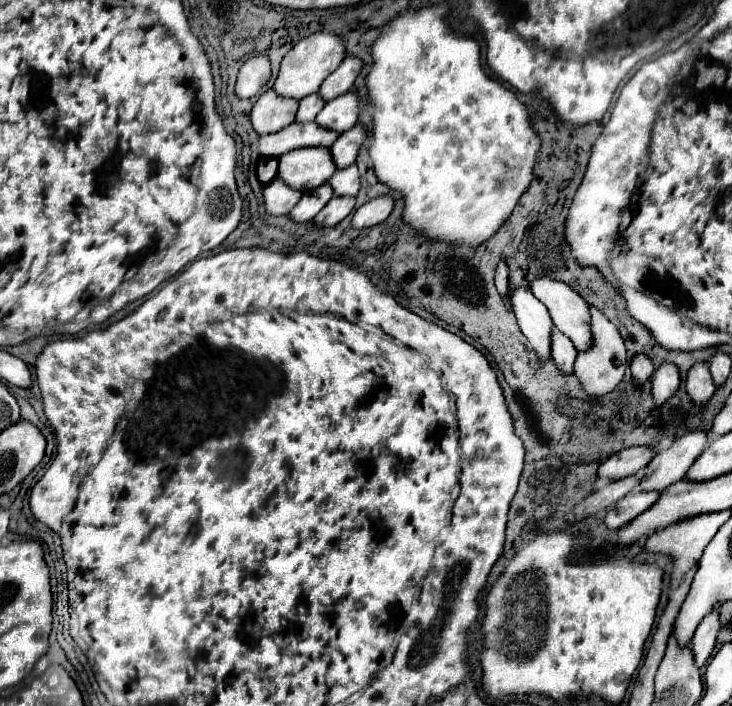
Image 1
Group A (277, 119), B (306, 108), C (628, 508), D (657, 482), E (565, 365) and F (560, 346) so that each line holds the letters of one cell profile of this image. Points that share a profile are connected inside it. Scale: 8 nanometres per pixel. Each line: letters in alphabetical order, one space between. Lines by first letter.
A
B
C
D
E F

